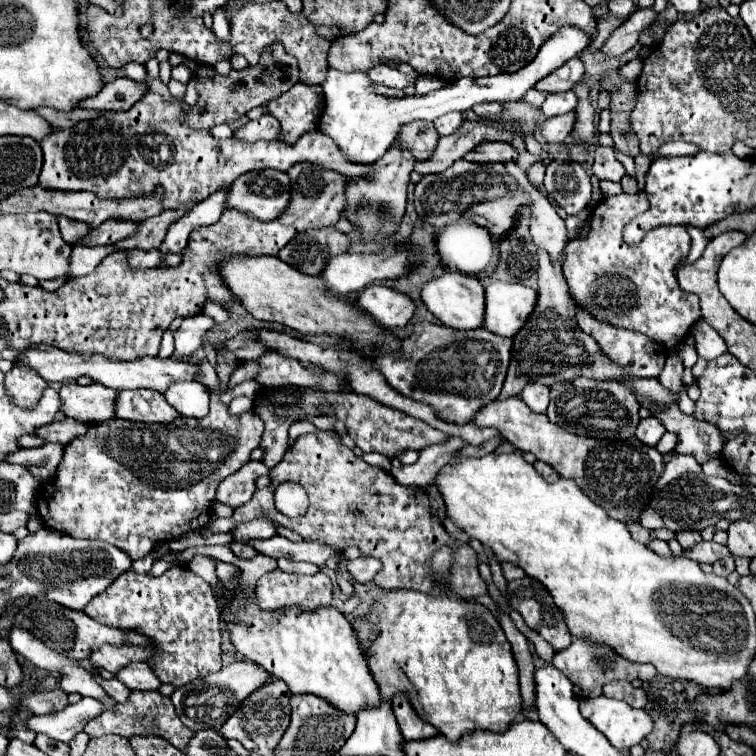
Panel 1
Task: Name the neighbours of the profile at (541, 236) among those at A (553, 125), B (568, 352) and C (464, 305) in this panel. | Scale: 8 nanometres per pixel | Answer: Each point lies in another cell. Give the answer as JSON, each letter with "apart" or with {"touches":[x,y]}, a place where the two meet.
{"A":"apart","B":{"touches":[549,253]},"C":"apart"}

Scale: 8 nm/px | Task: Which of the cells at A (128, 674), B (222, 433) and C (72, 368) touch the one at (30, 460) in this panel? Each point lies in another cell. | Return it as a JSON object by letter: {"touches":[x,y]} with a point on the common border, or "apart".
{"A":"apart","B":{"touches":[60,460]},"C":"apart"}

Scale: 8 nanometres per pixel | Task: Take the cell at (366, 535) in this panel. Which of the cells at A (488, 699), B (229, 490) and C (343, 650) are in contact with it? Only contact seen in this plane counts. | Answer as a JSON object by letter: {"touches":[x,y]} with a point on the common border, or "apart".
{"A":{"touches":[431,593]},"B":{"touches":[248,500]},"C":"apart"}

